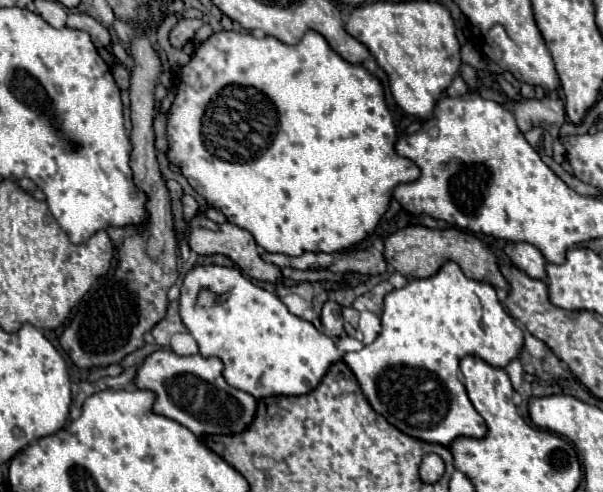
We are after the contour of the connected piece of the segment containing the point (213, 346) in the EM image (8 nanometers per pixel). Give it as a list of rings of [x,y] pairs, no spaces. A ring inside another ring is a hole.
[[[205,266],[193,272],[193,284],[185,286],[181,290],[181,320],[191,332],[191,336],[199,344],[201,356],[217,356],[223,360],[225,370],[223,378],[229,382],[229,386],[239,388],[243,392],[249,392],[255,398],[267,398],[267,396],[299,396],[307,394],[317,388],[325,372],[333,362],[339,362],[343,358],[343,352],[337,350],[333,340],[319,332],[311,322],[301,320],[299,316],[293,316],[287,306],[271,292],[255,286],[249,278],[245,278],[237,268],[223,268],[223,266]]]

